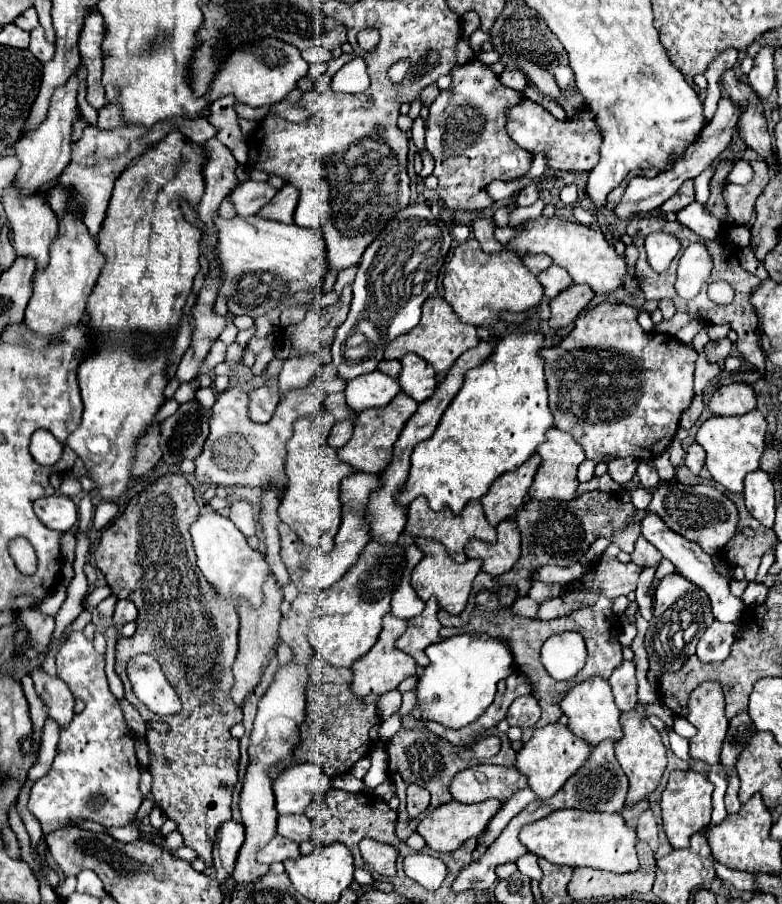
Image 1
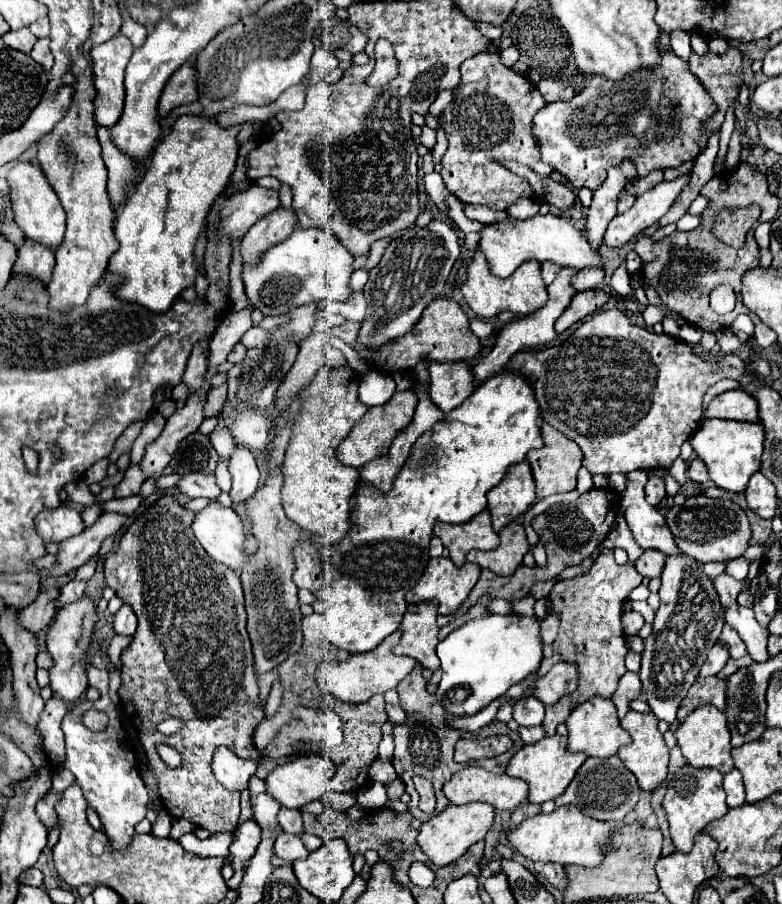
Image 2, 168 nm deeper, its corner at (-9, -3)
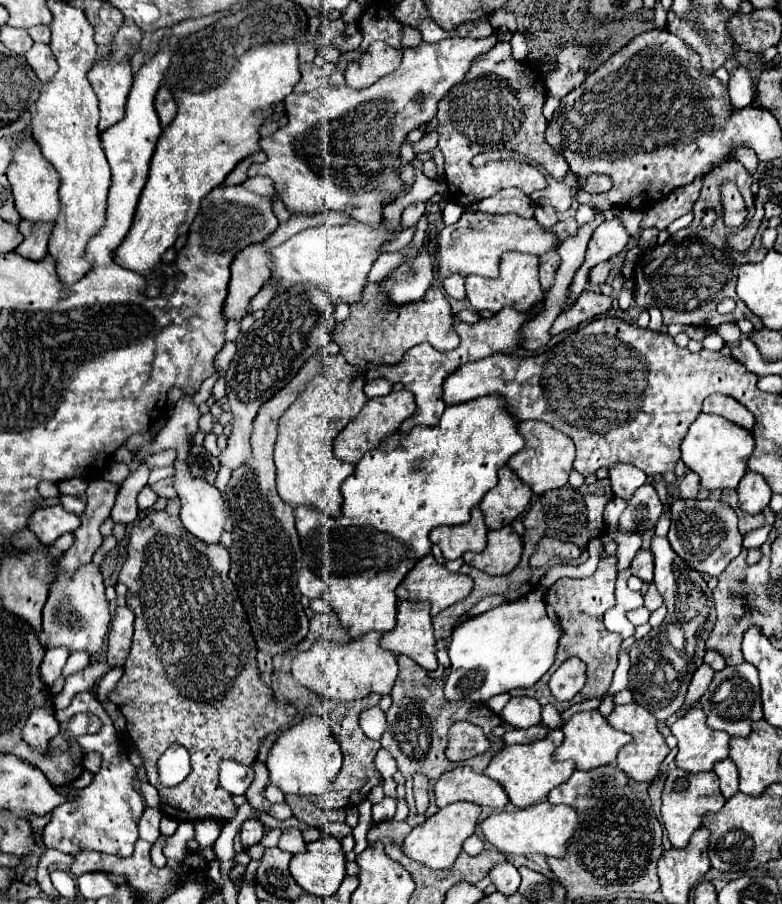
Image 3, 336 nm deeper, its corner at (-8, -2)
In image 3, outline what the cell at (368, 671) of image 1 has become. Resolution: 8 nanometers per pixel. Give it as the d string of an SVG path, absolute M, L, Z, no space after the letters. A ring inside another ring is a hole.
M369 633L359 641L349 641L347 645L335 645L333 641L319 639L309 651L299 653L293 659L293 677L307 689L335 699L335 701L355 701L369 693L391 693L397 679L399 665L397 655L379 645L381 633Z

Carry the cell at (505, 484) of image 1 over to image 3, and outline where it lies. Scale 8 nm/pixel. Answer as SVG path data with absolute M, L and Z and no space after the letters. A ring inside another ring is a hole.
M509 467L499 469L499 483L479 503L489 529L501 529L527 511L533 491Z

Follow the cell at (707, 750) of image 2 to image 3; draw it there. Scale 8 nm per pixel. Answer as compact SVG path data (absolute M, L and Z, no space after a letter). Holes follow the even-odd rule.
M689 709L685 717L677 719L671 727L671 733L677 737L677 757L675 763L677 767L689 771L689 773L699 773L699 771L711 771L717 761L723 761L729 757L729 739L731 735L723 731L715 731L707 725L707 715L703 709Z

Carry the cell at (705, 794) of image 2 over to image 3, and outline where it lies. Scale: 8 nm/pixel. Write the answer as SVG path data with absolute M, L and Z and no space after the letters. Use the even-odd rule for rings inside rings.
M675 767L665 781L663 787L663 805L661 805L661 817L663 817L663 825L669 833L669 841L673 847L683 849L693 831L697 831L701 827L701 819L705 813L709 811L719 811L725 805L725 799L719 791L719 777L715 775L715 771L707 771L707 773L685 773L683 769Z

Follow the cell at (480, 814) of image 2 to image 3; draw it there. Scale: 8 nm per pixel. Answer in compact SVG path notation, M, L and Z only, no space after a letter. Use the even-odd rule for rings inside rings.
M460 801L439 809L423 825L413 827L413 831L405 837L403 853L431 869L449 869L455 863L459 851L463 849L465 839L475 833L475 827L479 823L479 813L481 807L467 801Z

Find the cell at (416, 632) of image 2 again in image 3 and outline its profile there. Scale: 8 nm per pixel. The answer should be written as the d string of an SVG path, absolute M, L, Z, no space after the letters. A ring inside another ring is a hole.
M399 601L397 625L391 633L385 633L381 637L381 645L387 651L411 657L427 671L435 671L437 657L435 657L435 637L431 627L431 603Z

